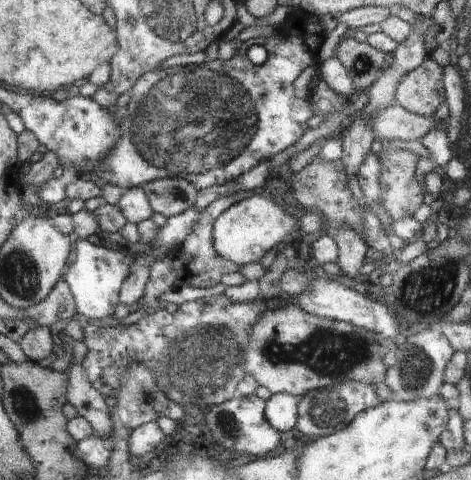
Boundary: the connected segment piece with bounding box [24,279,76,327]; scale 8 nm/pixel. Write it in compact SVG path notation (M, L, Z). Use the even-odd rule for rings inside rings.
M62 279L44 301L24 311L25 318L36 320L40 327L50 327L58 320L71 319L76 314L76 304L68 284Z

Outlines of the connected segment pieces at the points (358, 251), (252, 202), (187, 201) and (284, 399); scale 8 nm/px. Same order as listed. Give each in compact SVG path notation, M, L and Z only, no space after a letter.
M338 228L330 233L336 241L339 250L338 262L344 275L353 280L364 279L360 274L360 268L367 262L366 252L369 246L350 228Z
M254 194L250 198L231 204L213 224L212 242L216 254L241 267L262 258L264 252L274 248L284 236L290 236L290 232L294 230L296 220L292 218L292 212L295 206L290 198L283 202L282 206L278 206L274 199Z
M163 178L142 185L153 212L166 217L176 216L195 206L198 192L187 179Z
M273 393L267 400L266 414L269 422L282 432L295 428L300 399L298 395Z

